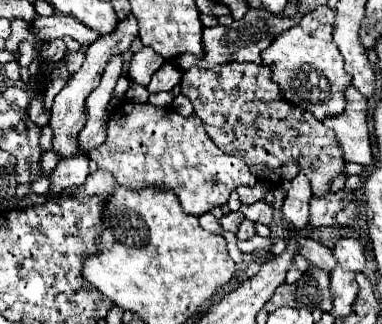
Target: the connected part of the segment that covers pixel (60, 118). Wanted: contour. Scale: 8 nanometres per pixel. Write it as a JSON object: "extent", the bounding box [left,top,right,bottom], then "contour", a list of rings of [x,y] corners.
{"extent":[50,16,138,158],"contour":[[[130,16],[126,18],[126,22],[120,22],[116,26],[116,32],[108,34],[108,36],[100,36],[98,42],[90,44],[86,50],[86,60],[82,64],[82,68],[66,82],[66,86],[60,90],[60,94],[54,98],[52,104],[52,120],[50,120],[50,128],[54,130],[54,150],[62,154],[62,158],[70,158],[78,152],[78,132],[84,128],[86,124],[86,98],[88,94],[94,90],[94,86],[100,84],[102,78],[102,70],[104,70],[104,62],[110,60],[110,56],[114,54],[124,54],[132,40],[138,36],[138,24],[136,18]]]}

